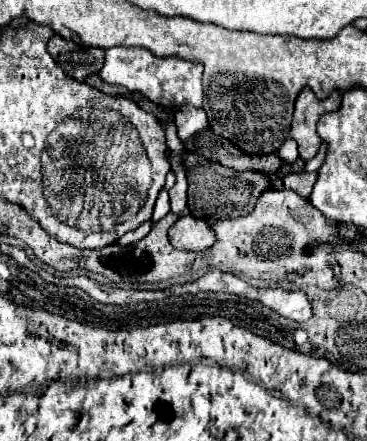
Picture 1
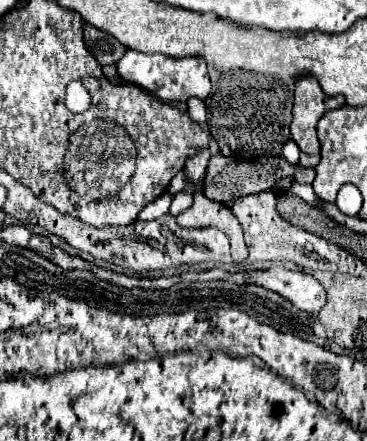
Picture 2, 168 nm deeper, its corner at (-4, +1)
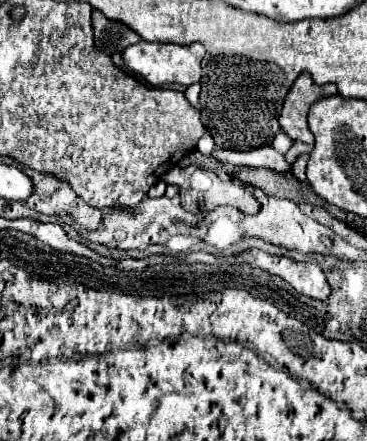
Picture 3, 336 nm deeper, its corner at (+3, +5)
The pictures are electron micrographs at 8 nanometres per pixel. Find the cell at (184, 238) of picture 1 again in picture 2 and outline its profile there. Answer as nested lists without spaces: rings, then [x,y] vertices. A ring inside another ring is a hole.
[[[204,191],[194,193],[194,203],[186,211],[176,215],[176,221],[182,227],[218,227],[222,229],[232,243],[234,255],[238,255],[238,263],[248,259],[246,243],[242,237],[242,225],[226,203],[216,203],[204,195]]]

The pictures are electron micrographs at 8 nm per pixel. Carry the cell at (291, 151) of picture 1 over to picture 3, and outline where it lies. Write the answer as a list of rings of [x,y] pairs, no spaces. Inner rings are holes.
[[[279,131],[277,137],[273,139],[273,147],[275,147],[281,155],[287,155],[287,151],[293,147],[293,141],[291,141],[283,131]]]

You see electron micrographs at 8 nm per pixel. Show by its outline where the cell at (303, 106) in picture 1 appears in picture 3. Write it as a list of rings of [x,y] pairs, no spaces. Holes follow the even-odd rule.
[[[301,73],[285,97],[285,103],[279,115],[281,129],[293,141],[303,141],[307,145],[313,145],[315,139],[307,127],[309,107],[321,97],[331,97],[331,95],[337,95],[337,87],[333,83],[317,85],[309,73]]]

